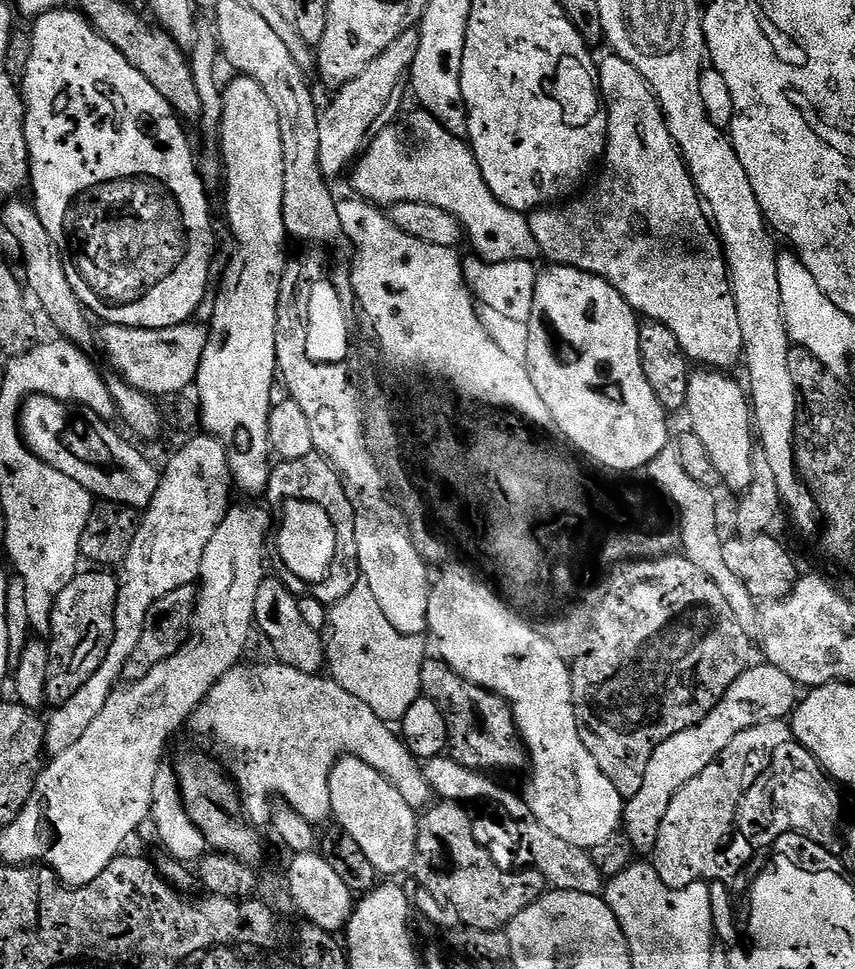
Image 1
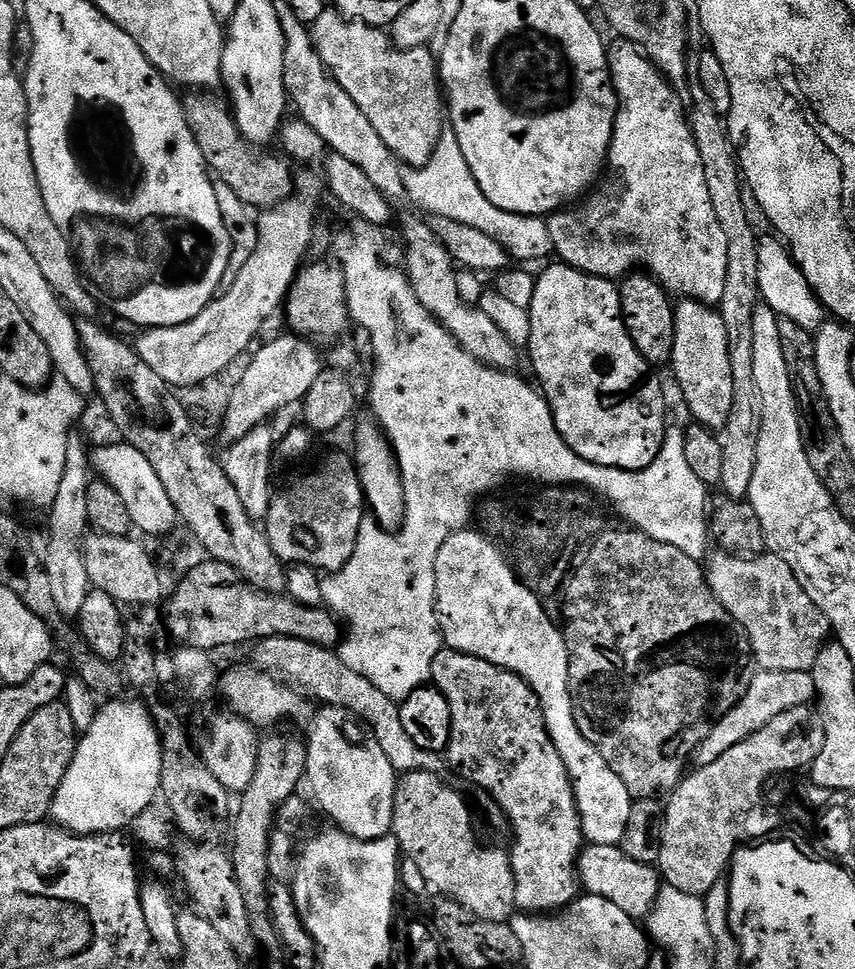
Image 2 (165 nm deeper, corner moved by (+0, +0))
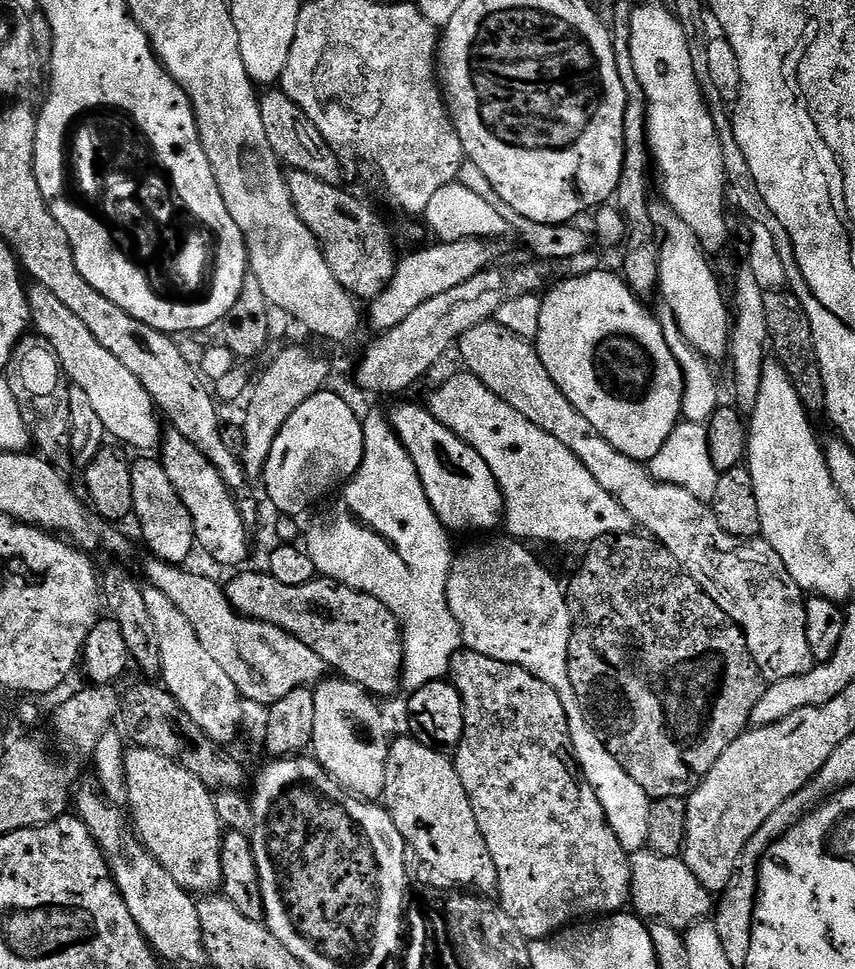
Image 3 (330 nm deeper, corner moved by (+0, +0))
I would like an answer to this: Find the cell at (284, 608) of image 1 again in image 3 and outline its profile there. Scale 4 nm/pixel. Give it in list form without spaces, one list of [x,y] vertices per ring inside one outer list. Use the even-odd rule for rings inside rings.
[[[168,430],[163,433],[162,443],[158,448],[160,465],[166,470],[166,478],[174,486],[182,506],[192,519],[196,544],[216,564],[240,564],[248,556],[249,525],[244,523],[242,514],[236,505],[237,497],[228,491],[222,474],[210,466],[210,458],[193,446],[182,434]]]

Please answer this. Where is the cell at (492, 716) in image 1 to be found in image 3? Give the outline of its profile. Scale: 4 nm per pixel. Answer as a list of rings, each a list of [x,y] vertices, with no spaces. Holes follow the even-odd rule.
[[[461,647],[448,667],[450,683],[458,690],[464,707],[464,733],[460,743],[454,749],[454,763],[458,770],[458,778],[462,778],[462,786],[466,786],[466,794],[470,798],[470,806],[474,806],[474,818],[478,818],[478,830],[482,830],[482,838],[486,838],[486,850],[490,850],[490,858],[494,858],[494,870],[498,870],[498,886],[496,892],[498,907],[518,926],[524,939],[531,942],[542,940],[569,927],[573,922],[583,921],[585,918],[600,918],[605,914],[616,914],[621,911],[623,904],[629,903],[632,895],[630,886],[629,853],[625,852],[622,842],[610,830],[610,822],[602,810],[602,802],[598,802],[598,794],[584,780],[580,773],[580,766],[572,754],[572,739],[568,715],[562,706],[562,698],[546,682],[542,682],[534,674],[530,674],[522,666],[498,662],[494,658],[486,658],[486,654],[478,654],[474,650]]]

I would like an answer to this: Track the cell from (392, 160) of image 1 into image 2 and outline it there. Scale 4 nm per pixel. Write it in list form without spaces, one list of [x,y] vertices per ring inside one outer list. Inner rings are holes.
[[[445,127],[441,136],[441,147],[436,148],[426,167],[405,169],[403,184],[407,199],[428,216],[450,218],[460,224],[474,227],[490,238],[496,239],[513,261],[545,260],[553,255],[552,238],[547,219],[536,216],[516,215],[513,212],[499,210],[478,186],[473,171],[462,153],[462,146],[453,129]]]

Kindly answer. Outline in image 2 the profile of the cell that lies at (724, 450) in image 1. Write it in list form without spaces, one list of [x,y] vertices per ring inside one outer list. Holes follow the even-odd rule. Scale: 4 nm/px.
[[[680,302],[675,305],[676,334],[670,371],[676,375],[676,384],[684,395],[691,419],[705,428],[722,430],[730,418],[734,406],[734,374],[730,368],[730,338],[726,338],[726,322],[715,307],[695,302]]]

